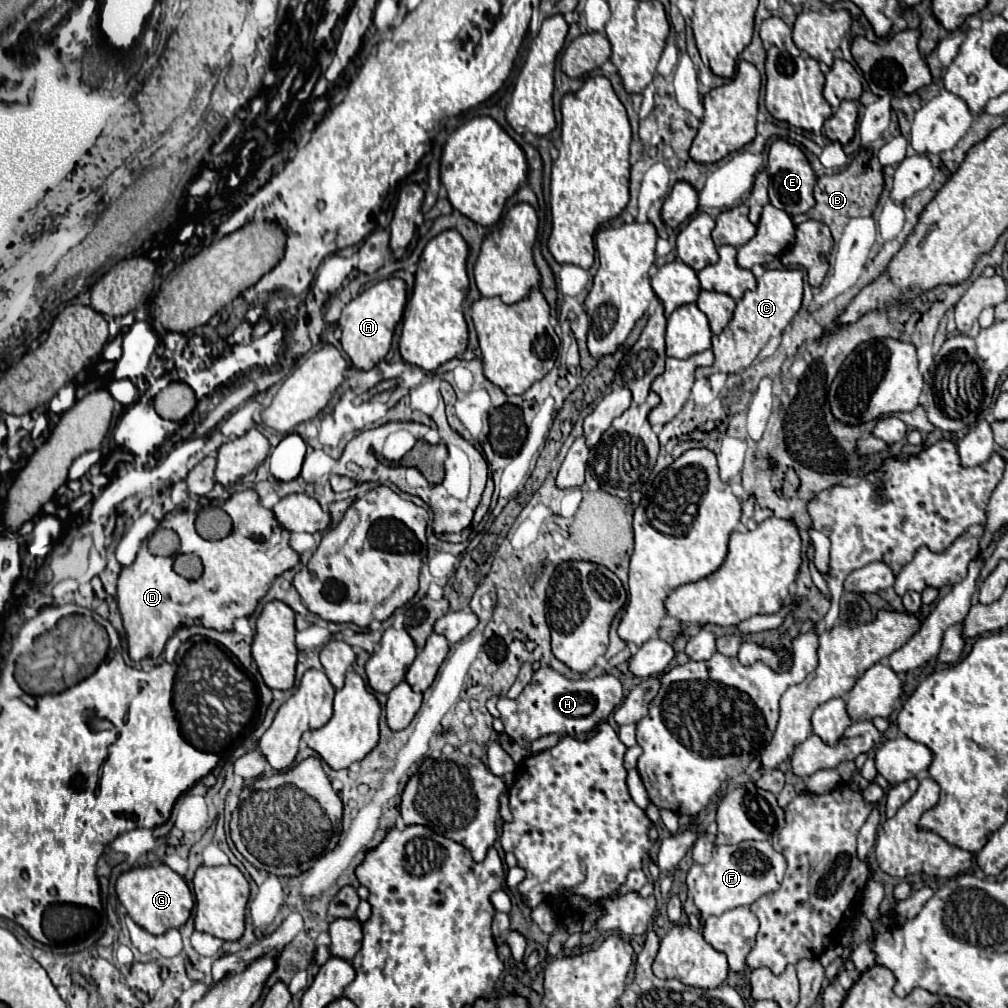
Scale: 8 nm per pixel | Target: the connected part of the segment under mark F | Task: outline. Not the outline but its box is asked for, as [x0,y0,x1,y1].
[687,842,787,914]

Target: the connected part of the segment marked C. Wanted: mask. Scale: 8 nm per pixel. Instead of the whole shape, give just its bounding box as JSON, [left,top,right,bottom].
[695,268,803,378]

